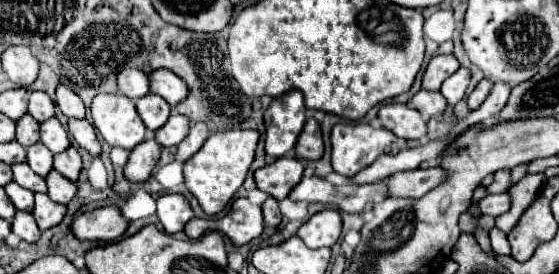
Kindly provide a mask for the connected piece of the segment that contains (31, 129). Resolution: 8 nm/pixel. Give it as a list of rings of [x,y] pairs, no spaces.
[[[29,113],[17,121],[17,141],[23,147],[31,147],[39,143],[39,123]]]

